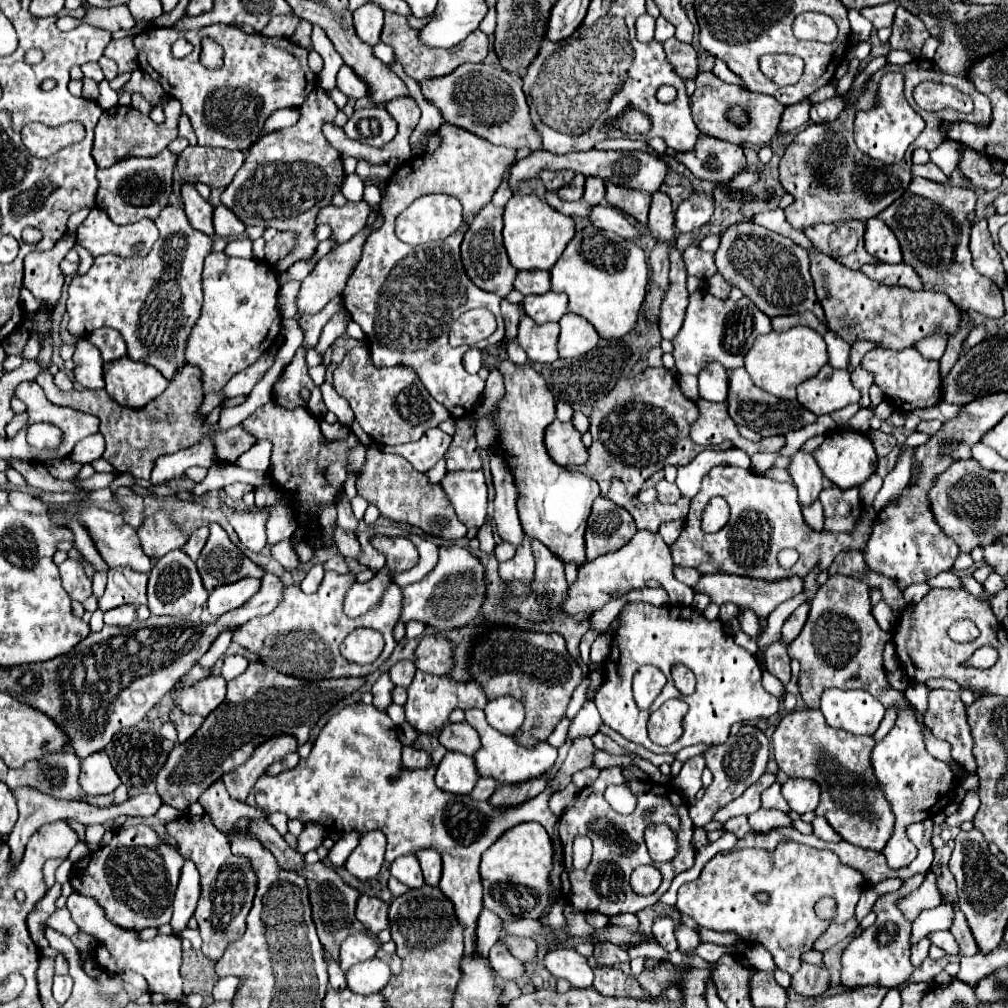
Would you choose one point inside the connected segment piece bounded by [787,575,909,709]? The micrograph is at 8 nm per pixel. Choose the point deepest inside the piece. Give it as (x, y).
(840, 646)

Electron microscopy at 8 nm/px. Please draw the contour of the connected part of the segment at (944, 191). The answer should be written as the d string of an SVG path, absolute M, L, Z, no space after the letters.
M913 177L907 191L893 205L881 211L879 219L897 235L903 261L913 265L927 291L941 291L963 309L979 311L987 317L1003 317L1005 309L1001 289L993 281L987 281L987 277L981 277L981 273L971 265L971 223L967 221L967 215L975 209L975 201L977 195L969 187L953 187L949 183L941 185Z

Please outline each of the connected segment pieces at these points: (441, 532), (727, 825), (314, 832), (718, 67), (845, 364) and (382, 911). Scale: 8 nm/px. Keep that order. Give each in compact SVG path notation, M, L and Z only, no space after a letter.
M369 445L365 465L359 471L357 493L369 503L377 505L383 517L419 527L429 535L457 541L463 539L467 533L467 527L457 519L451 503L445 501L445 493L439 485L429 485L427 477L413 469L413 465L409 465L409 461L405 461L401 455L387 455L375 445Z
M739 815L739 817L731 817L731 819L727 819L727 821L723 823L723 829L735 833L737 839L745 837L747 833L755 833L755 831L751 829L751 825L749 825L749 821L747 821L745 815Z
M307 823L305 829L303 829L303 833L299 835L299 847L297 847L297 851L299 853L313 851L313 849L317 849L323 843L325 837L327 837L327 829L323 825Z
M715 61L715 67L713 67L713 73L721 79L721 81L725 81L725 83L733 83L733 85L741 85L743 89L745 89L745 83L723 63L723 61Z
M829 331L825 335L825 341L827 341L827 349L829 349L829 363L839 369L849 369L851 345L847 341L841 341L833 331Z
M361 895L357 899L357 919L363 923L365 929L373 931L373 933L379 933L383 931L389 921L387 921L387 909L389 905L377 897L369 897L369 895Z

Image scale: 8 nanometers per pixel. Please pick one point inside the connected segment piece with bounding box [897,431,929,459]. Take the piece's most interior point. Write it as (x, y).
(914, 439)

